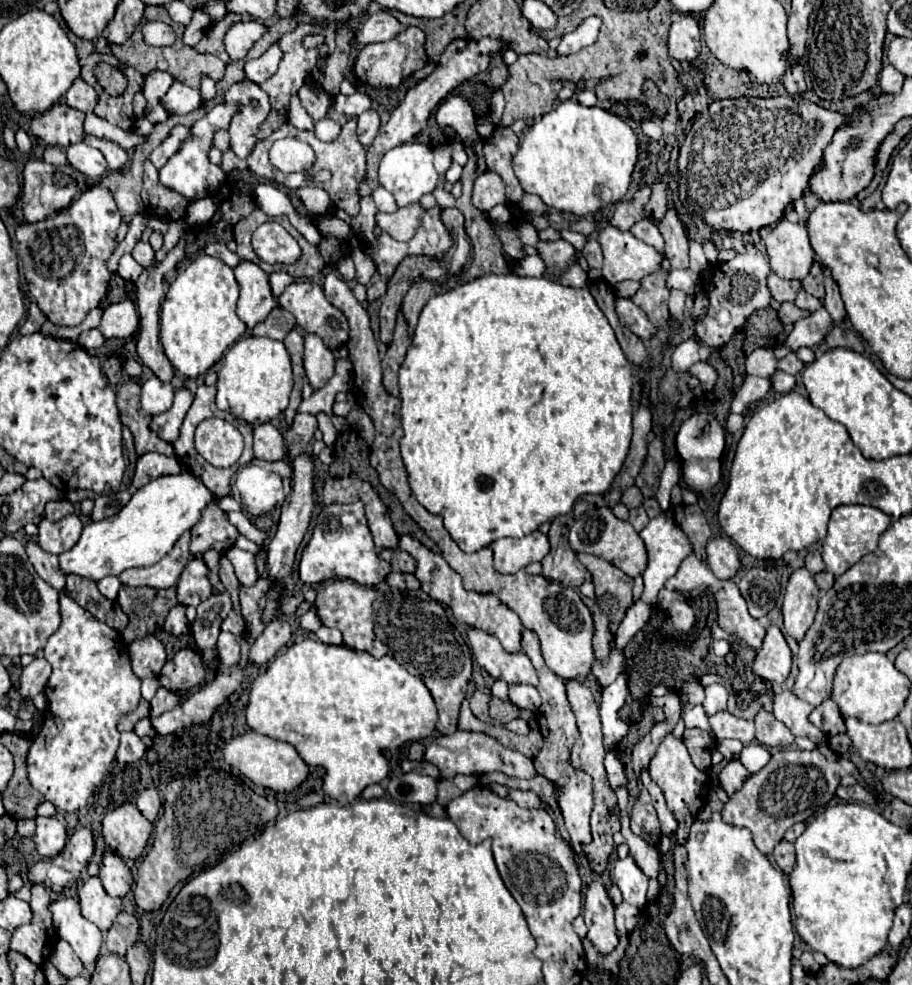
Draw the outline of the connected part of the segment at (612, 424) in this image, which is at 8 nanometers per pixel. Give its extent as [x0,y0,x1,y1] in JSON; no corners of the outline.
[400,274,634,552]

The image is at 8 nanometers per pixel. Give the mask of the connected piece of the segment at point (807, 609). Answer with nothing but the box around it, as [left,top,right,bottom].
[782,568,818,642]

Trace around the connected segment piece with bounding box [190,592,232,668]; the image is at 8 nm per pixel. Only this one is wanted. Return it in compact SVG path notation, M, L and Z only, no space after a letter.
M228 592L212 594L208 600L204 600L198 606L198 616L196 616L196 622L192 624L190 632L192 632L198 648L206 654L202 658L206 660L206 664L210 668L216 668L212 654L216 650L216 638L220 634L220 624L228 616L230 610L232 610L232 602L230 602Z

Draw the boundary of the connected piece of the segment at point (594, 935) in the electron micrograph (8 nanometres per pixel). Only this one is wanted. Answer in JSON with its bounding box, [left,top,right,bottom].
[584,878,618,954]

